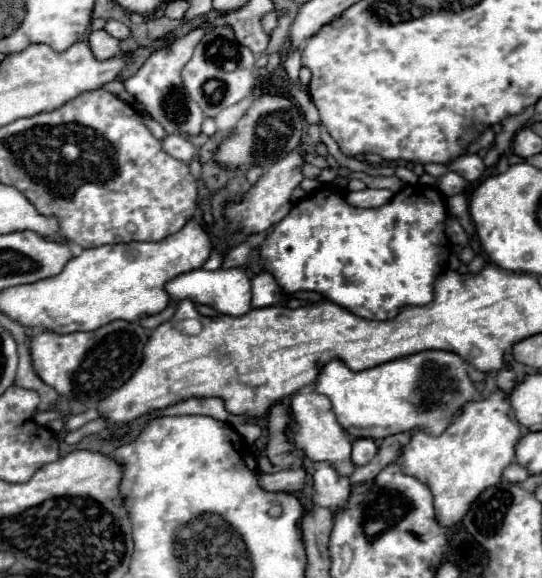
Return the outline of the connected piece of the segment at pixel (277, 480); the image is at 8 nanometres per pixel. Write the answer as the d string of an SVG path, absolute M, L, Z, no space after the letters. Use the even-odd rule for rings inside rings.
M302 466L280 470L272 474L260 474L260 486L268 492L300 492L306 488L306 470Z

